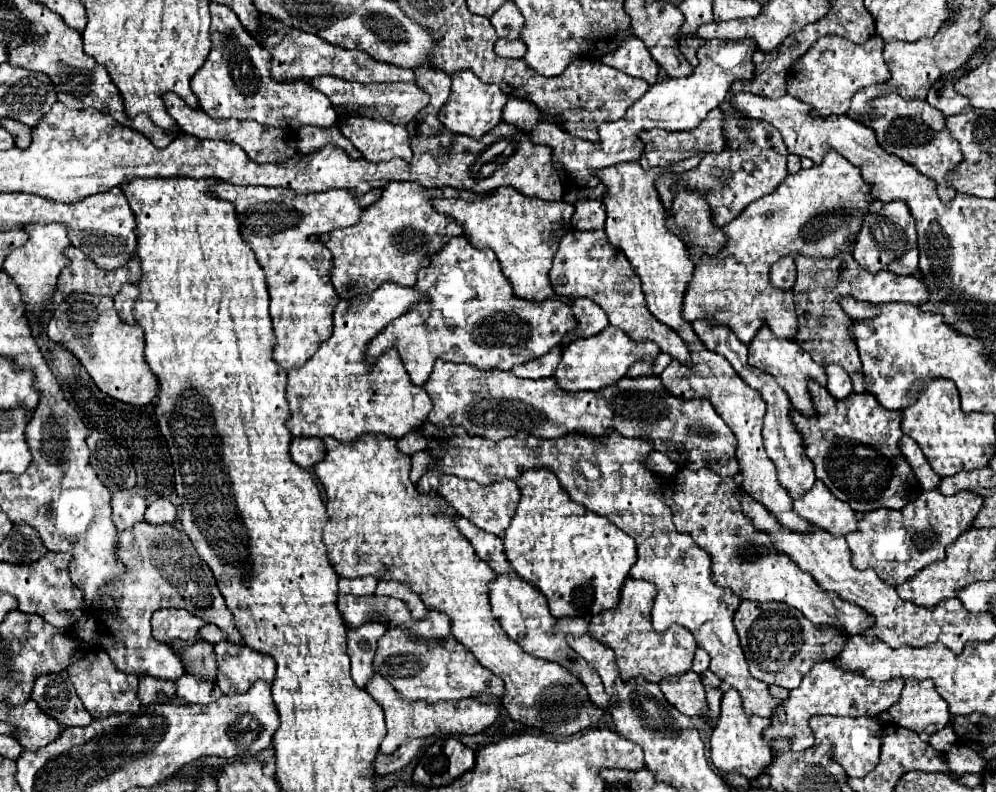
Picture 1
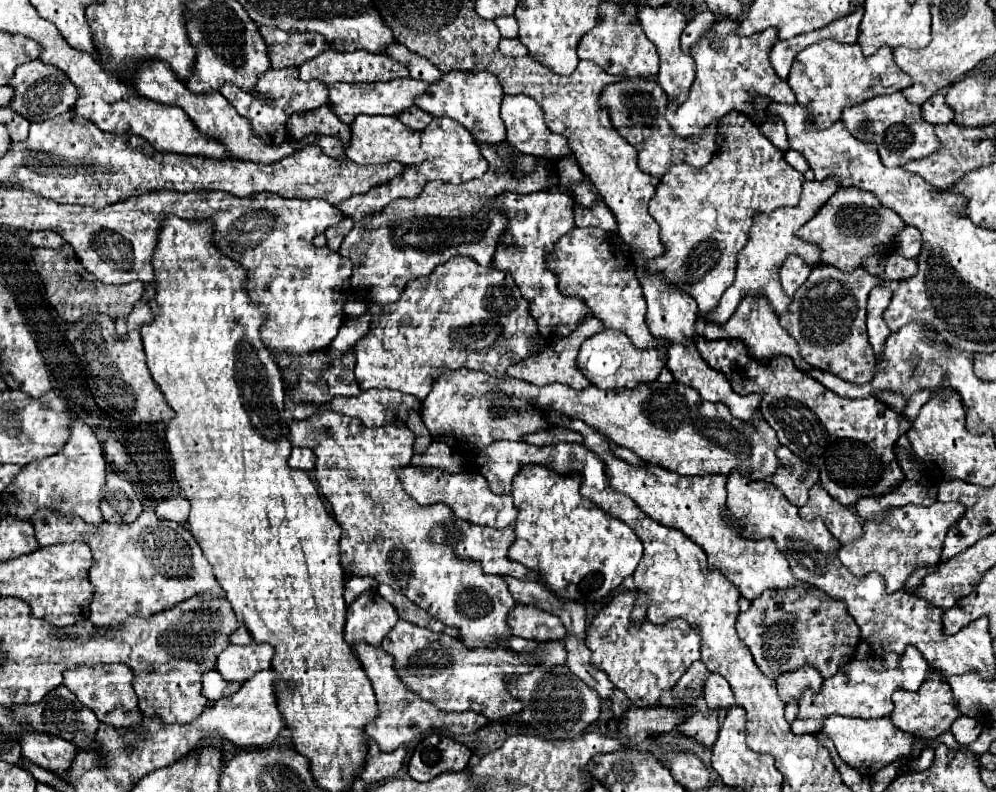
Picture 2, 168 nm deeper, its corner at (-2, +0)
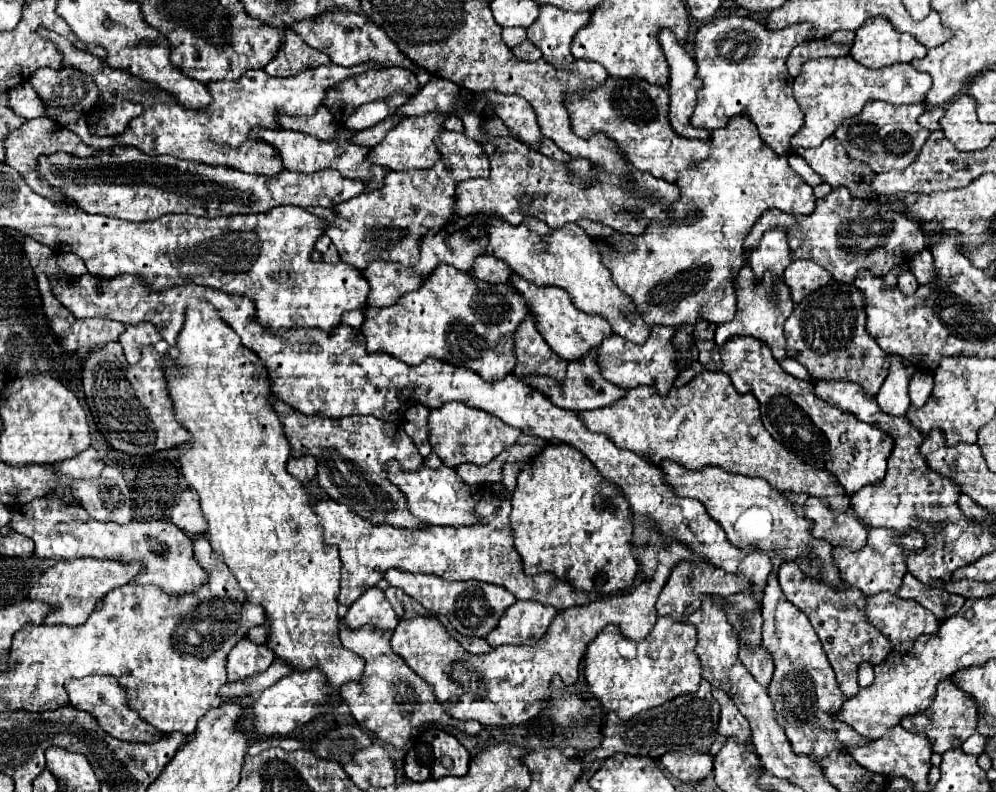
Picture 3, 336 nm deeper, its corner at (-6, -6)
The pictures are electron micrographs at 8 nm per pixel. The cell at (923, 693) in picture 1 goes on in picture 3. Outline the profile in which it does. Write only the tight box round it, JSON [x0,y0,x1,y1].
[900,678,978,754]

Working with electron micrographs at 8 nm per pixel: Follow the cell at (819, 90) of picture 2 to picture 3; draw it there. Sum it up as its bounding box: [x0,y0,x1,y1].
[790,56,930,150]

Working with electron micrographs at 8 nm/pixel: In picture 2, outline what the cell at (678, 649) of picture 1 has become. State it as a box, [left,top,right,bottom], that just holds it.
[586,590,700,708]

